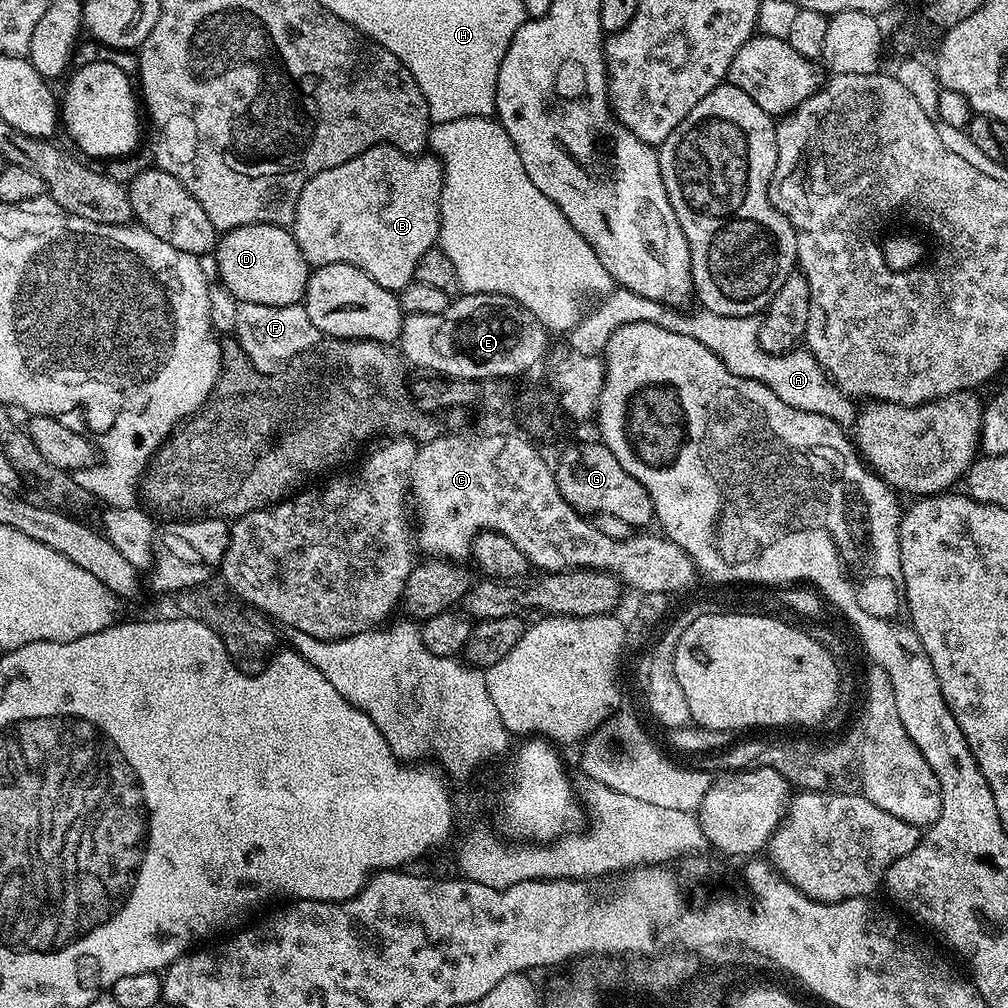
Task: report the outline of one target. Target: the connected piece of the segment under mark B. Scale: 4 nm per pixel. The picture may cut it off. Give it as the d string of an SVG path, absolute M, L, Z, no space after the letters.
M379 144L354 158L350 158L350 162L342 162L342 166L322 170L322 174L314 174L314 178L307 180L302 186L302 194L298 194L298 202L294 210L290 231L292 237L298 242L298 250L302 250L302 258L306 258L306 262L312 268L321 268L331 264L349 264L358 270L362 270L374 282L378 282L378 286L399 293L401 288L413 283L416 267L422 258L422 254L426 254L430 249L437 247L440 239L440 195L442 194L442 186L443 166L436 156L432 154L409 154L398 150L392 144Z

